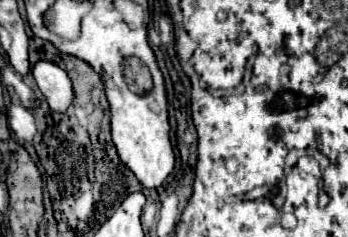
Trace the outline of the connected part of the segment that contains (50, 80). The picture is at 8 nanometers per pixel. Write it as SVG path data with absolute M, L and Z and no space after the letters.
M37 61L31 73L39 91L45 95L51 111L63 113L73 101L73 87L67 73L51 61Z

